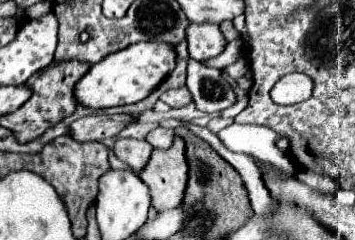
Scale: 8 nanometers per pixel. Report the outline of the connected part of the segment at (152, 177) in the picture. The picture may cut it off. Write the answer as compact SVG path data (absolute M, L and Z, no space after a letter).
M174 137L172 147L154 149L148 165L142 169L140 179L150 187L152 207L158 211L174 209L182 203L188 163L184 157L184 141Z

